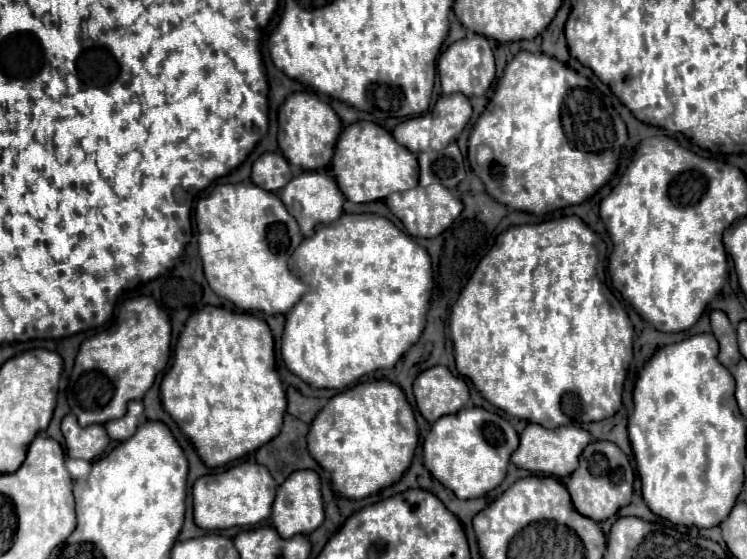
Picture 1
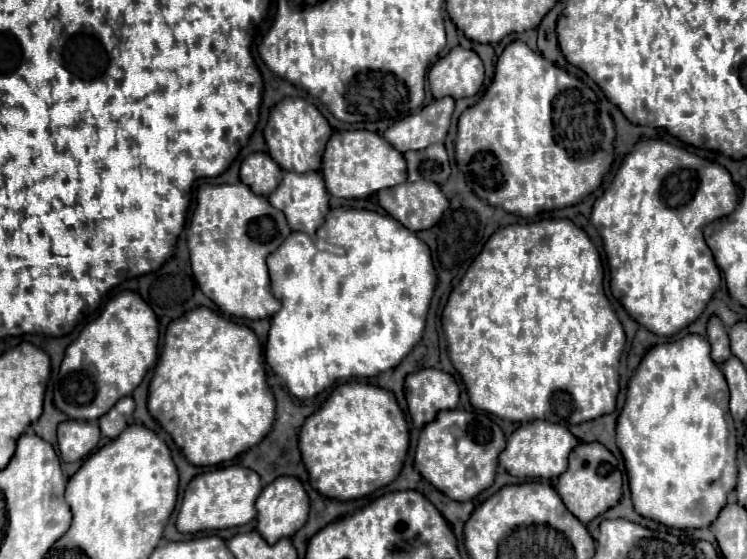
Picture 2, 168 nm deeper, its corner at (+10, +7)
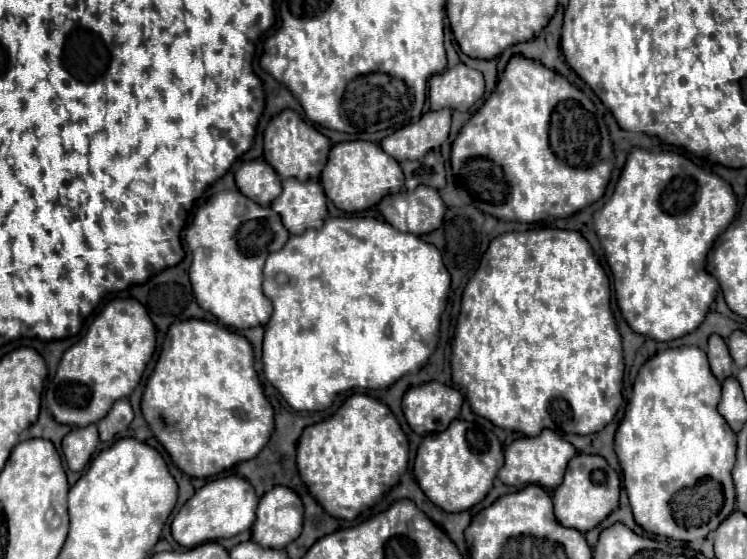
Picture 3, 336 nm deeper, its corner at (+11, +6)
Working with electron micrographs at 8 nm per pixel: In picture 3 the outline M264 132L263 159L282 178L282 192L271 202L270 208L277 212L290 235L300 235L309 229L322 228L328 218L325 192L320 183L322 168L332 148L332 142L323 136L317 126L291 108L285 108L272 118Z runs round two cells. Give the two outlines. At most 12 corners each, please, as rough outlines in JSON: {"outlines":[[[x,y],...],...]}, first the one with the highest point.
{"outlines":[[[291,108],[264,132],[280,178],[320,179],[332,148]],[[282,179],[271,202],[290,235],[328,218],[320,179]]]}

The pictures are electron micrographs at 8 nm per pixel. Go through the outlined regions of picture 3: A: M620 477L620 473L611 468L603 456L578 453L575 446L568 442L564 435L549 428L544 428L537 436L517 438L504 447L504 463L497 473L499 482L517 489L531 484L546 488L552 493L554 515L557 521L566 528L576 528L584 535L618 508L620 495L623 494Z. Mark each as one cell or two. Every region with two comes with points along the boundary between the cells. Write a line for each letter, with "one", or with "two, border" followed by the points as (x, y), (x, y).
A: two, border (577, 452), (568, 462), (561, 481), (550, 491)

